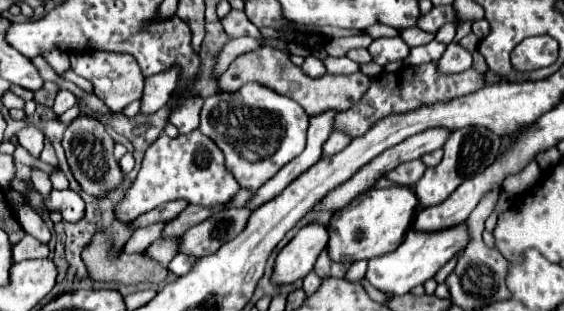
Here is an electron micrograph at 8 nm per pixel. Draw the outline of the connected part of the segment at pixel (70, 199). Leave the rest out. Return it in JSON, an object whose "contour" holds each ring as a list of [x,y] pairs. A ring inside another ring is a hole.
{"contour":[[[32,191],[32,199],[26,201],[28,205],[42,203],[48,211],[60,211],[66,221],[80,221],[84,217],[84,201],[76,191],[52,191],[48,199],[44,199],[40,193]]]}

